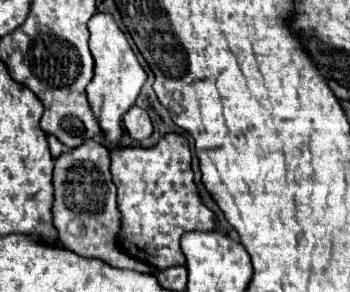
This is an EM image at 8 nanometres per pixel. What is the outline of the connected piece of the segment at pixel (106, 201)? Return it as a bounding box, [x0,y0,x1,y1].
[54,139,156,273]

